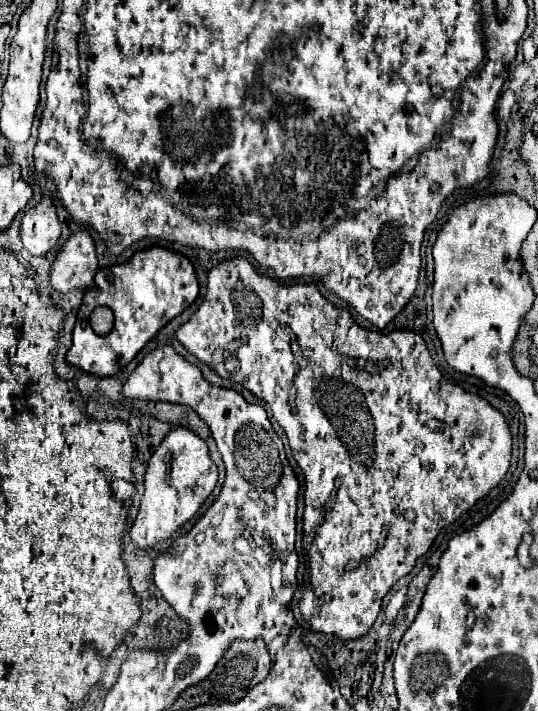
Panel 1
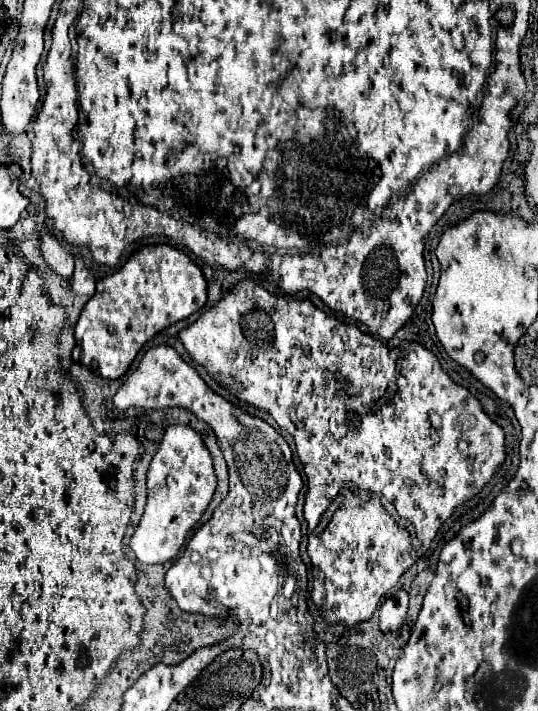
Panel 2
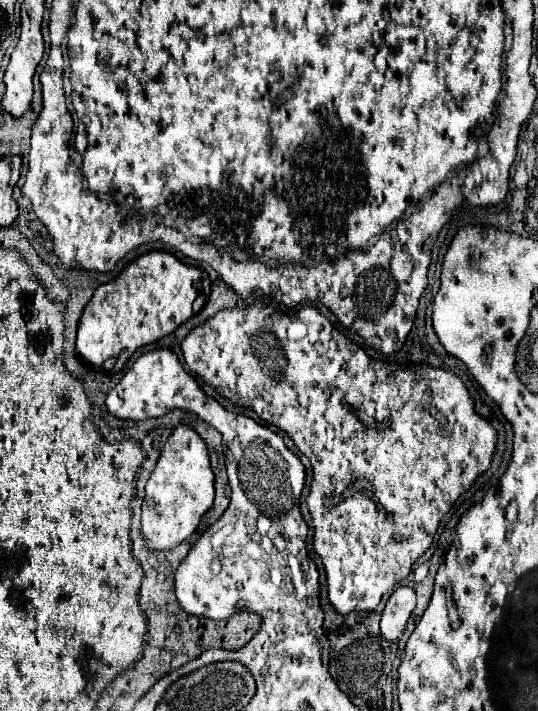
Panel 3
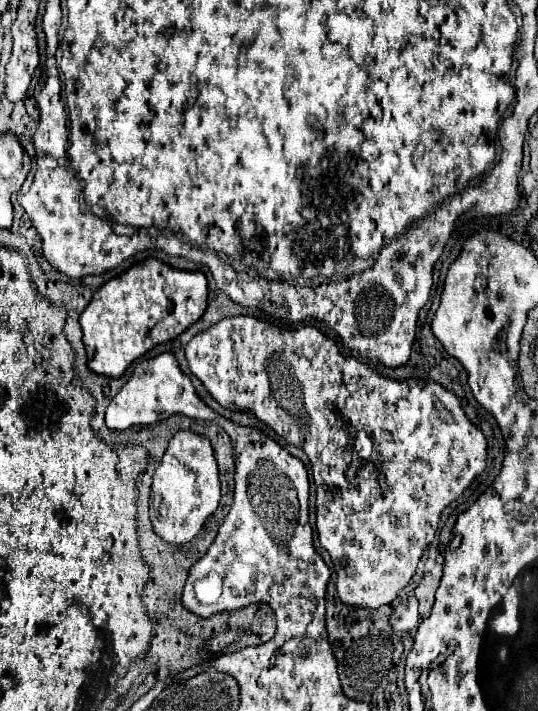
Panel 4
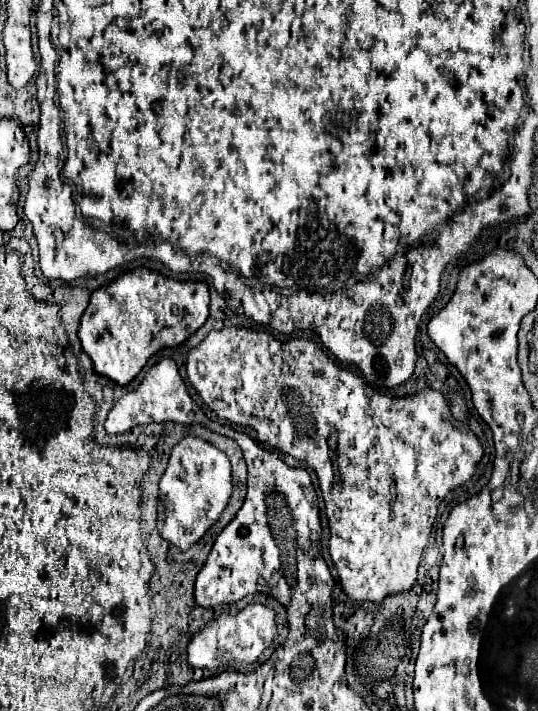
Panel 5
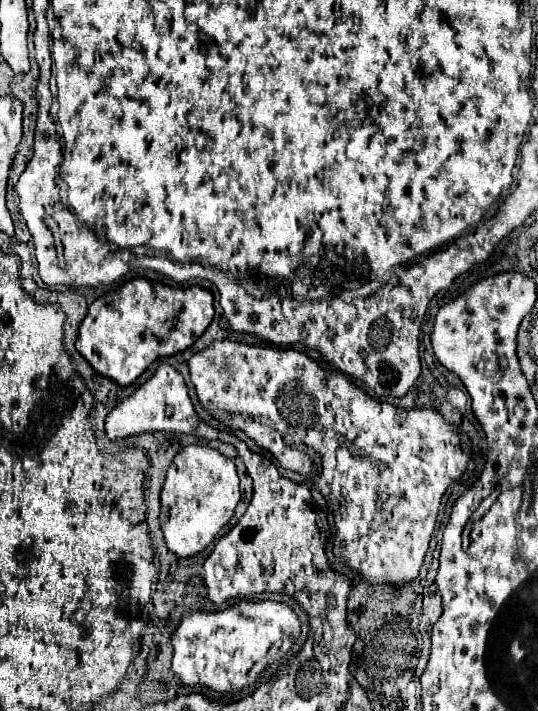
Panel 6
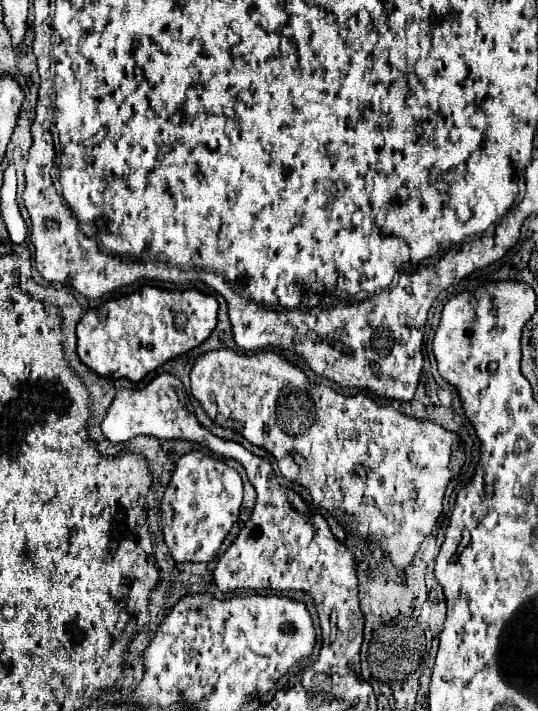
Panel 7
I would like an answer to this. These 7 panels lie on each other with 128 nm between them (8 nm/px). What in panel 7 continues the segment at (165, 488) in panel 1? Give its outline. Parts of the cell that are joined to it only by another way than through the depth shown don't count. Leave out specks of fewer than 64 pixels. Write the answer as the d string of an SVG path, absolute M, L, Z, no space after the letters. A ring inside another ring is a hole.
M200 450L184 454L172 474L170 486L162 498L162 524L164 542L176 562L210 562L218 556L220 546L238 520L242 504L242 478L240 474Z

